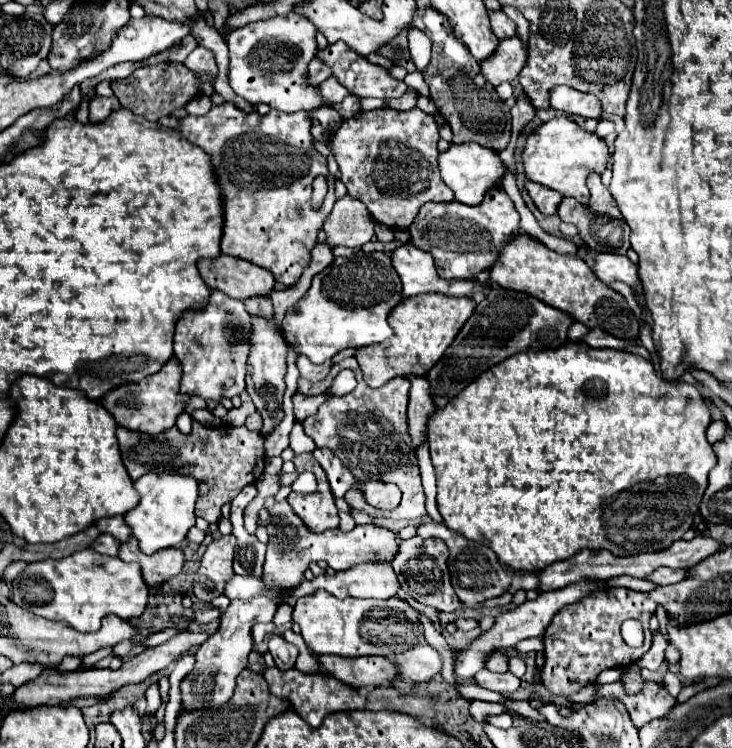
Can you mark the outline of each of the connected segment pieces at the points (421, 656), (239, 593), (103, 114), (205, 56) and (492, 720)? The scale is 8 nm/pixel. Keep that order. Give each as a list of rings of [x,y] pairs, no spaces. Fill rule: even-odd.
[[[428,643],[410,649],[410,653],[402,653],[394,657],[394,661],[398,661],[398,667],[402,667],[402,677],[414,683],[430,681],[436,673],[442,671],[440,653]]]
[[[234,575],[232,579],[226,581],[224,587],[224,595],[234,601],[234,599],[252,599],[260,593],[266,593],[266,581],[264,577],[256,577],[256,575]]]
[[[112,95],[112,97],[92,97],[90,99],[90,121],[94,123],[100,123],[104,121],[114,109],[120,109],[120,103],[118,99]]]
[[[196,47],[188,59],[184,61],[184,65],[190,69],[190,71],[196,71],[196,73],[218,73],[218,65],[216,65],[216,57],[210,49],[206,47]]]
[[[508,713],[487,716],[485,721],[499,728],[510,728],[513,725],[513,719]]]

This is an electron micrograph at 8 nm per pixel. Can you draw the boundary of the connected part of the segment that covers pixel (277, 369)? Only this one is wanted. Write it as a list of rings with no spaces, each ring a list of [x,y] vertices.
[[[252,315],[252,331],[248,335],[250,341],[250,355],[248,355],[248,373],[246,373],[246,391],[250,399],[254,401],[258,413],[264,417],[264,429],[262,435],[268,435],[268,431],[284,417],[282,413],[282,393],[284,393],[284,375],[286,375],[286,355],[288,345],[278,331],[274,317],[266,319],[260,315]]]

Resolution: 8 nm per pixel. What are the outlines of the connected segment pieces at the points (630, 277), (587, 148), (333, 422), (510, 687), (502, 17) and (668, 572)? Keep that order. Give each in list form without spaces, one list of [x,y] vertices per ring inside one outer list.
[[[600,253],[596,257],[596,267],[594,267],[594,275],[598,279],[602,279],[604,283],[612,283],[612,281],[622,281],[634,289],[642,289],[642,281],[638,277],[638,267],[636,263],[632,263],[626,255],[618,255],[618,253]]]
[[[556,117],[542,123],[536,131],[526,135],[522,161],[524,161],[524,173],[530,181],[550,187],[562,193],[564,197],[574,197],[580,203],[588,203],[590,193],[586,187],[586,177],[592,171],[602,173],[606,169],[608,147],[596,133],[584,131],[572,119]]]
[[[344,359],[336,365],[332,365],[330,373],[326,379],[320,383],[310,383],[306,379],[298,379],[298,391],[304,395],[320,395],[324,393],[332,379],[342,371],[342,369],[352,369],[356,373],[358,385],[352,393],[340,397],[340,399],[326,399],[322,407],[318,409],[316,415],[308,417],[302,421],[304,431],[308,437],[314,439],[316,447],[328,447],[340,461],[352,471],[356,479],[376,479],[384,483],[394,483],[402,491],[402,503],[392,509],[384,511],[378,507],[372,507],[364,493],[358,487],[352,487],[346,491],[344,499],[352,509],[360,509],[370,513],[372,517],[390,517],[390,519],[420,519],[426,517],[426,495],[420,483],[420,469],[418,469],[418,459],[416,459],[416,449],[408,433],[408,421],[406,421],[406,405],[408,405],[408,389],[410,381],[406,377],[394,377],[380,389],[372,389],[364,383],[362,369],[358,361]]]
[[[482,669],[474,677],[476,677],[476,681],[478,681],[480,687],[490,689],[490,691],[496,691],[496,693],[502,693],[502,695],[512,695],[512,691],[516,691],[520,687],[518,679],[516,679],[516,683],[512,683],[512,677],[514,675],[510,671],[500,675],[500,673],[492,673],[492,671]]]
[[[502,9],[488,11],[488,17],[490,17],[492,31],[498,39],[506,39],[506,37],[512,37],[516,33],[516,23]]]
[[[662,567],[662,569],[656,569],[648,581],[654,581],[658,585],[670,585],[670,583],[678,583],[678,581],[684,581],[688,577],[688,569],[670,569],[670,567]]]

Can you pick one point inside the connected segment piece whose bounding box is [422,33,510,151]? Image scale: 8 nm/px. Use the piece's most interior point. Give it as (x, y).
(462, 95)

